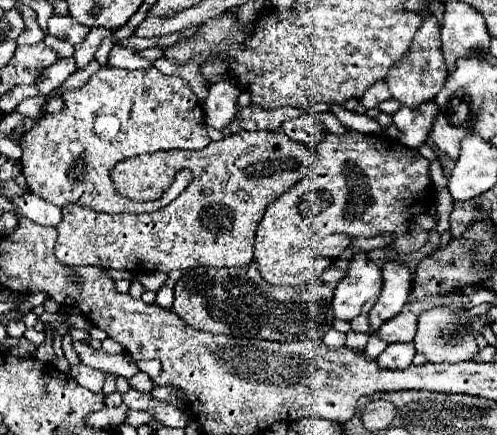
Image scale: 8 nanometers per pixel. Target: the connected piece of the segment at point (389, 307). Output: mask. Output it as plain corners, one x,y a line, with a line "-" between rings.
386,263
382,269
382,275
384,275
384,287
382,287
380,299
374,305
374,309
368,313
370,333
376,333
388,319
396,317
402,311
412,287
410,285
412,273
408,271
408,267
400,263

